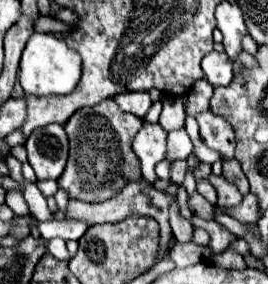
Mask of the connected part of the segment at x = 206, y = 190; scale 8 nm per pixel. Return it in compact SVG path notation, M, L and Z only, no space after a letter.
M203 179L203 181L199 181L197 183L197 191L211 203L211 205L215 205L217 203L217 193L215 193L215 189L213 189L213 185L207 181L207 179Z

